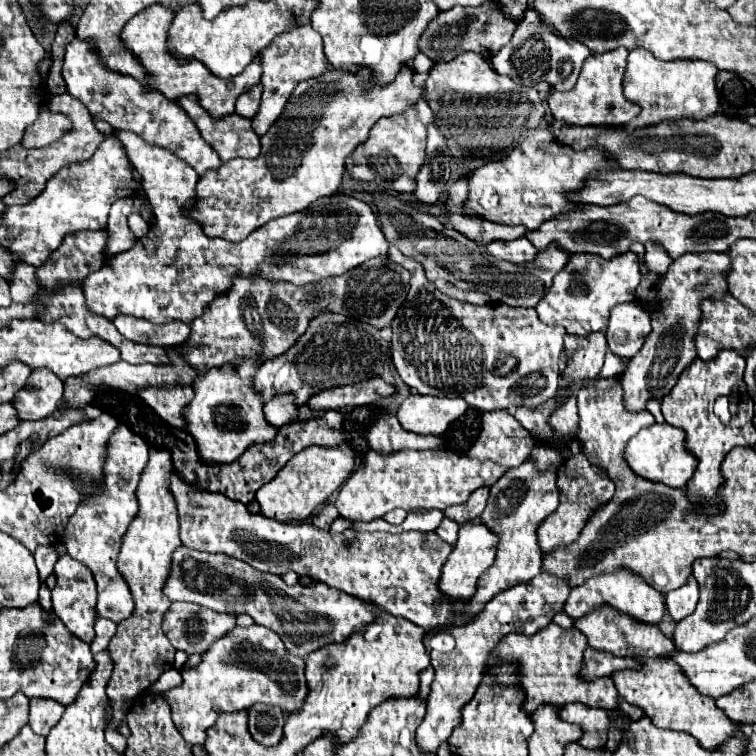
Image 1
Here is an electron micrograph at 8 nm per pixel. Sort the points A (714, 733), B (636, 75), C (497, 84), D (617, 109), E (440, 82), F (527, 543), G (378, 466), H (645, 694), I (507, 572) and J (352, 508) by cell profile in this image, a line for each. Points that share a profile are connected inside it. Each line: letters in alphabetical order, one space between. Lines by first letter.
A H
B
C E
D
F I
G J

